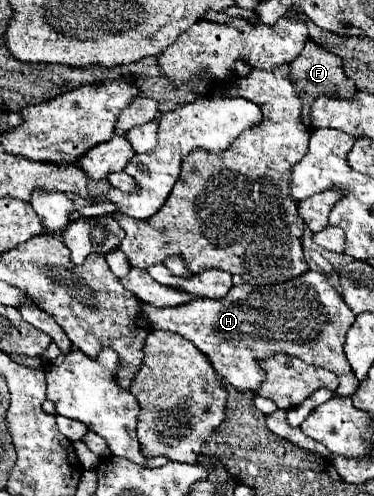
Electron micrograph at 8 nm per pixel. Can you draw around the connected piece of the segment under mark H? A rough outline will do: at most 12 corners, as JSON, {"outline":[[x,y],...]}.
{"outline":[[320,272],[154,310],[236,390],[288,354],[358,378],[344,356],[356,314]]}

